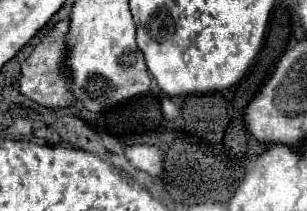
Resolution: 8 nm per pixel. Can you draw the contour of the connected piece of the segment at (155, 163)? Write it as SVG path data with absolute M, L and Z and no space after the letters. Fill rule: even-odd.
M135 144L135 146L125 146L125 156L131 162L133 168L143 170L151 176L159 176L163 168L163 158L161 152L155 146L147 144Z

